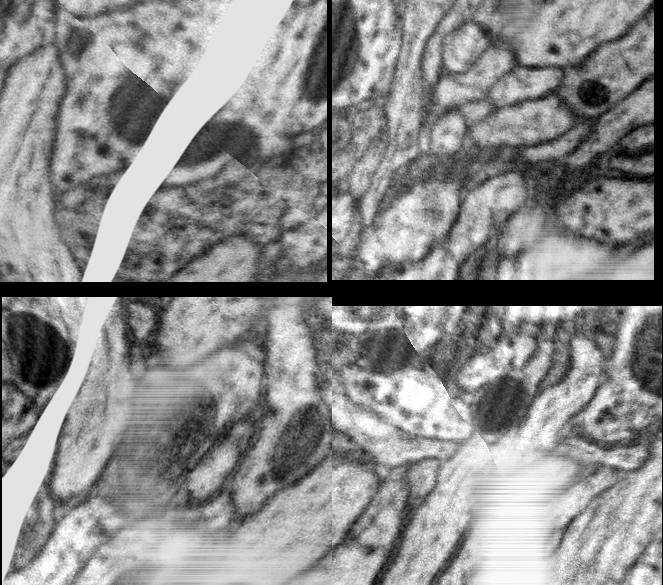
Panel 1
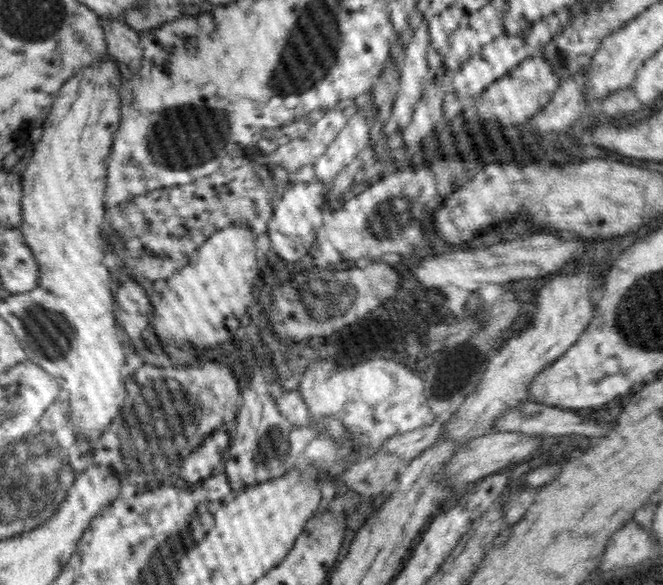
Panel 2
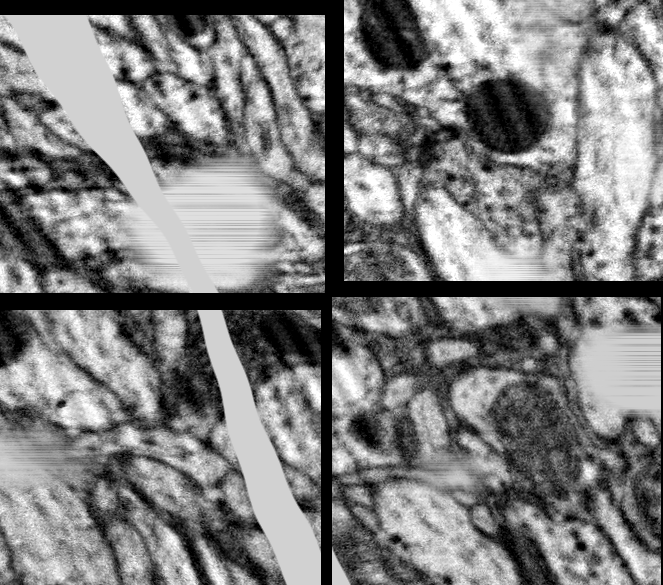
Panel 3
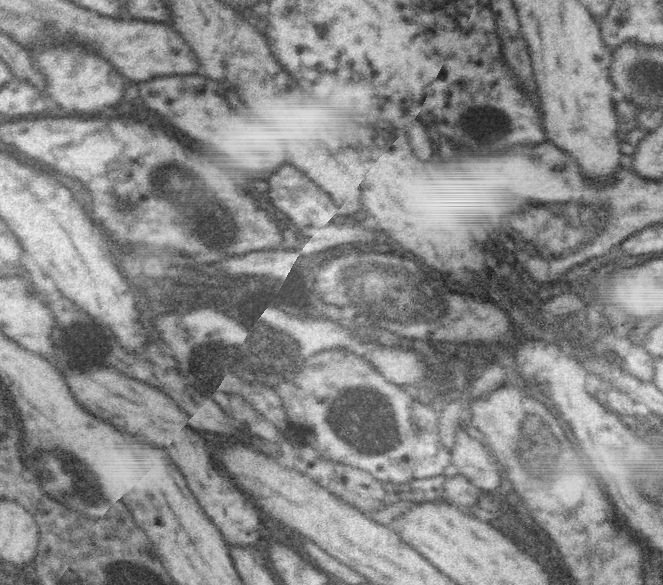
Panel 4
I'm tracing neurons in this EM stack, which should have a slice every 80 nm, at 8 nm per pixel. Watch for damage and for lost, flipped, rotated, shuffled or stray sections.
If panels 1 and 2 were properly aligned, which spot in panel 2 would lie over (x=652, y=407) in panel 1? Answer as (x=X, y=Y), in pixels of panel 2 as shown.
(x=627, y=368)

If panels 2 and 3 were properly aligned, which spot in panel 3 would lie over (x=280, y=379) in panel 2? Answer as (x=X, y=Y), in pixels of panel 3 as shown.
(x=396, y=367)

